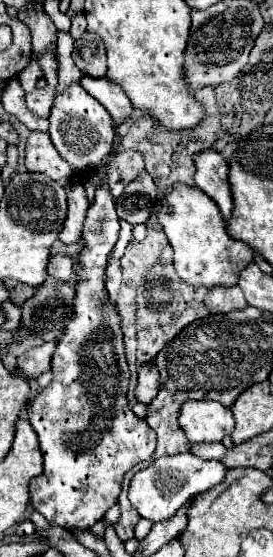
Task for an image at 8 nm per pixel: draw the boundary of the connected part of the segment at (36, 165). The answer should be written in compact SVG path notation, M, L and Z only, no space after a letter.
M31 131L29 139L27 139L25 167L29 171L49 175L59 185L67 185L73 175L69 163L65 163L65 159L61 159L61 155L55 151L49 135L41 133L41 131Z

